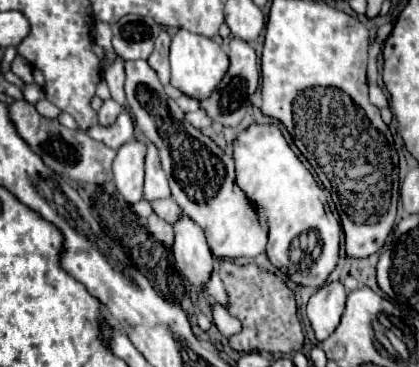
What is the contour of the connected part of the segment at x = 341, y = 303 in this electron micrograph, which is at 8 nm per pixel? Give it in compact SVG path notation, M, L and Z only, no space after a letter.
M341 281L325 283L315 295L311 295L307 303L307 317L313 325L317 341L327 339L335 331L345 309L345 299L347 289Z

